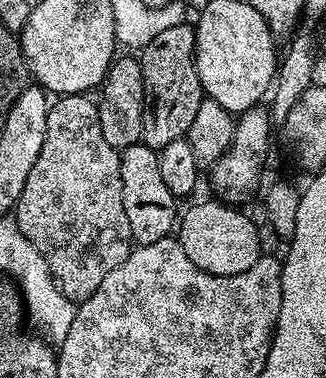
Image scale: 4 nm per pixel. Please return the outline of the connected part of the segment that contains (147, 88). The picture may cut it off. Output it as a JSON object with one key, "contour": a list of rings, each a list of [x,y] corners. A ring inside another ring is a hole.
{"contour":[[[183,23],[159,32],[139,50],[138,60],[142,67],[144,84],[144,114],[140,139],[143,144],[158,151],[166,147],[166,143],[174,143],[174,139],[188,136],[190,123],[194,123],[194,115],[206,99],[204,88],[198,79],[195,28]]]}

